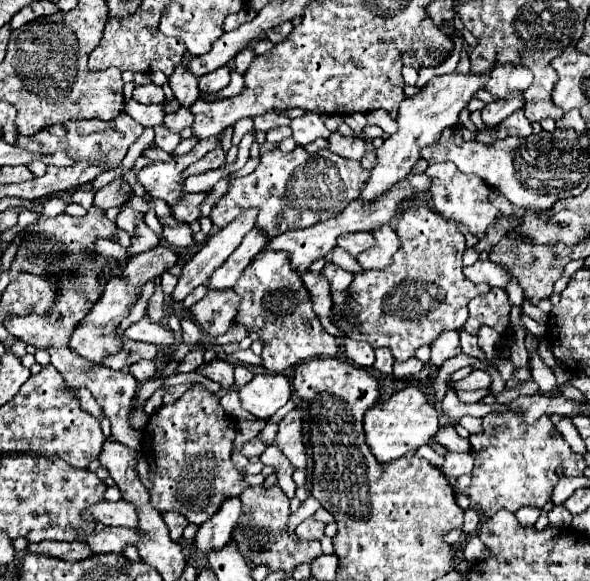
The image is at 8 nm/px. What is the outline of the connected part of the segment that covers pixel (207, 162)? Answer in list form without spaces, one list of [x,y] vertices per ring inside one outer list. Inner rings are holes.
[[[218,137],[218,145],[216,145],[206,157],[202,157],[198,163],[192,163],[192,165],[186,169],[186,177],[190,177],[190,175],[198,175],[198,173],[204,173],[204,171],[208,171],[208,169],[218,169],[218,167],[224,163],[226,153],[224,153],[220,141],[222,141],[222,137]]]

